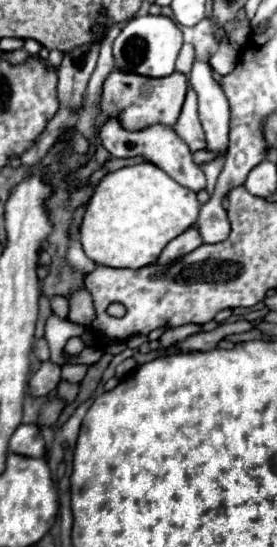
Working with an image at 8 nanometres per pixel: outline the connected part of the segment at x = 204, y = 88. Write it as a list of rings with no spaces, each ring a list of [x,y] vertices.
[[[195,61],[189,83],[199,95],[199,119],[203,123],[207,151],[225,155],[229,145],[229,103],[219,83],[213,79],[209,63]]]

